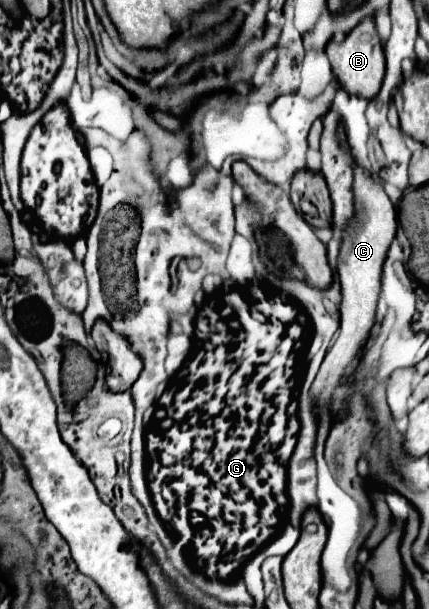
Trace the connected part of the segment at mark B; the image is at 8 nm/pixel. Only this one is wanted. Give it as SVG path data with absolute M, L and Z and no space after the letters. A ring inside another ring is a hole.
M373 18L363 20L349 36L345 36L343 42L331 40L325 52L327 52L329 64L331 64L335 76L345 92L365 98L365 100L373 100L379 94L383 76L385 76L385 54L383 54Z

